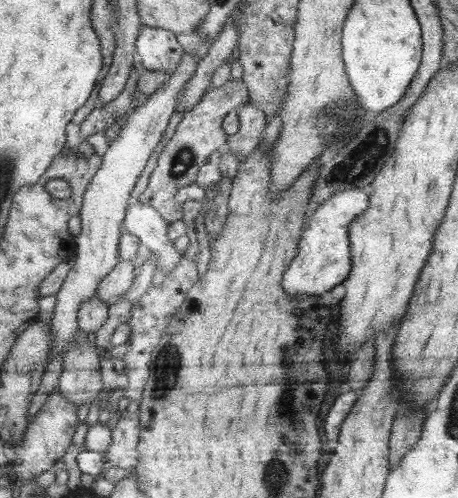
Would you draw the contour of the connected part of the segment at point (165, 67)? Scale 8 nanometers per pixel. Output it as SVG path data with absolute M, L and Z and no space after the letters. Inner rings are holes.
M144 25L139 41L139 54L147 70L167 72L172 77L182 59L185 48L175 32Z

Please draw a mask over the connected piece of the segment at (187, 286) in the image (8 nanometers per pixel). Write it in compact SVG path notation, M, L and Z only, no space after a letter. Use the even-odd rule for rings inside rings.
M189 234L180 236L175 240L175 245L181 252L182 261L176 265L176 271L167 275L165 282L159 287L150 287L148 293L142 297L142 301L138 301L134 305L133 316L130 319L130 325L133 328L130 338L130 350L125 358L124 372L129 378L129 385L123 389L124 402L128 400L142 402L144 392L149 383L153 364L153 354L158 350L162 336L167 332L166 328L170 327L170 323L174 316L181 310L182 305L189 299L190 292L194 289L194 284L198 283L199 275L196 260L195 240L192 240Z

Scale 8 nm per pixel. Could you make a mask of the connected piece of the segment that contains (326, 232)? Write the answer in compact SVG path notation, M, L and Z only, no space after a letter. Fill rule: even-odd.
M348 188L333 194L310 211L298 241L296 257L283 277L286 295L322 295L343 283L352 270L349 226L368 208L369 196L363 188Z

